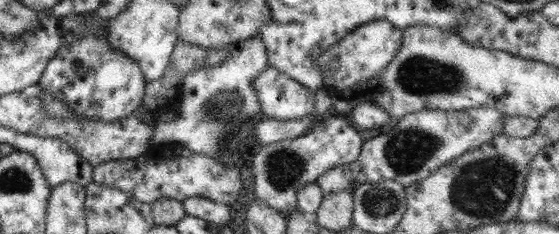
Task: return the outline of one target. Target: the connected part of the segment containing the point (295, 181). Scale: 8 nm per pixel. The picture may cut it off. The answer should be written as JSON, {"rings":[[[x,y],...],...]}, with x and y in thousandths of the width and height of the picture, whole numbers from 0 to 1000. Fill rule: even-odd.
{"rings":[[[585,491],[571,513],[560,547],[555,547],[535,585],[504,594],[503,603],[467,624],[467,637],[456,654],[454,688],[449,688],[456,761],[453,825],[456,825],[456,842],[465,868],[469,859],[474,876],[494,893],[508,919],[530,902],[533,885],[530,846],[533,803],[542,799],[546,786],[565,778],[576,739],[585,739],[585,726],[594,714],[635,688],[648,641],[649,607],[642,577],[642,551],[624,509]]]}

